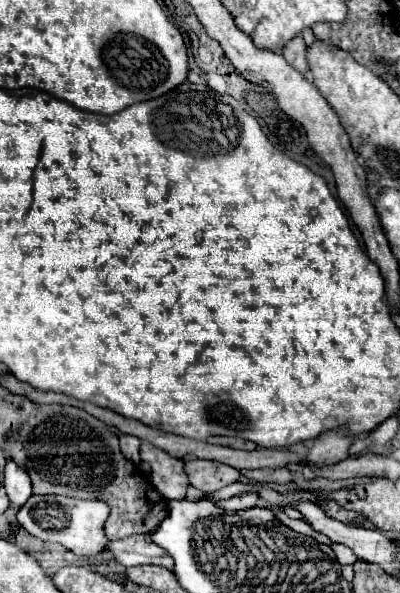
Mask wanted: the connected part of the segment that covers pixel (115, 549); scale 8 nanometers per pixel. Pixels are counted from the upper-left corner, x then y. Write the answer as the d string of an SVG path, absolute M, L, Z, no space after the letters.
M148 533L142 535L132 535L126 539L118 539L118 541L110 541L108 549L114 559L122 565L144 565L144 563L152 563L152 565L162 565L166 569L172 569L172 557L166 555L166 551L162 547L158 547Z

